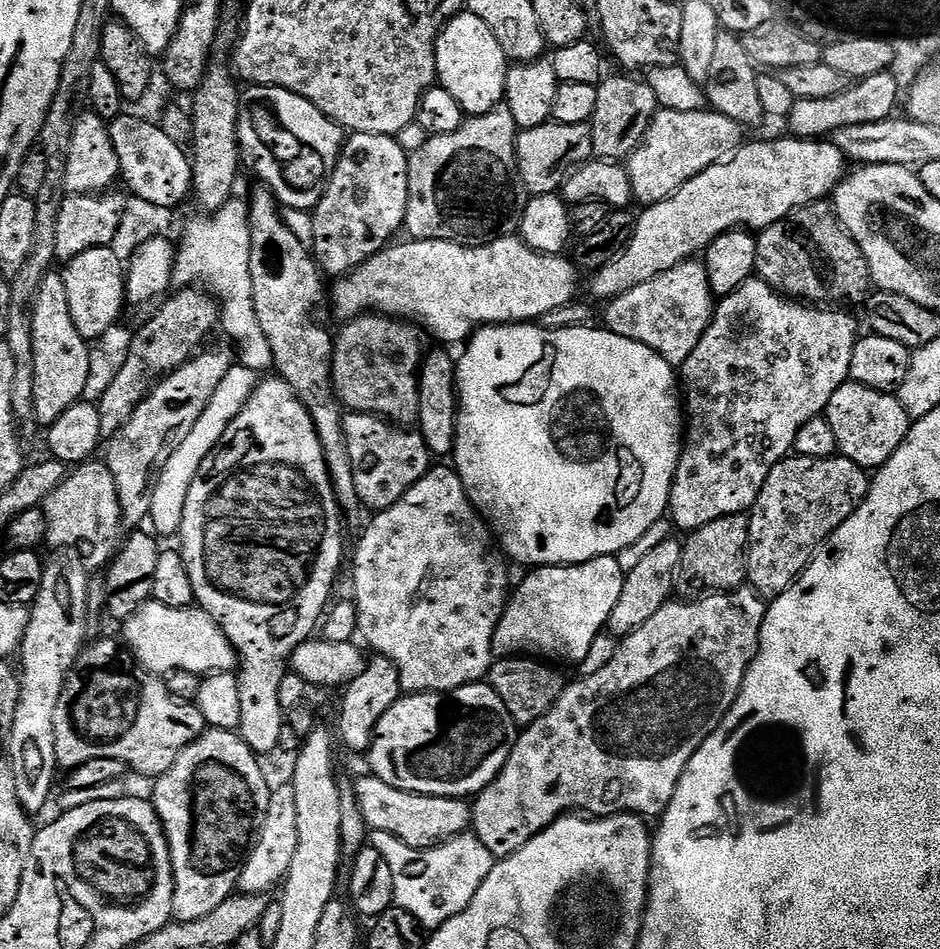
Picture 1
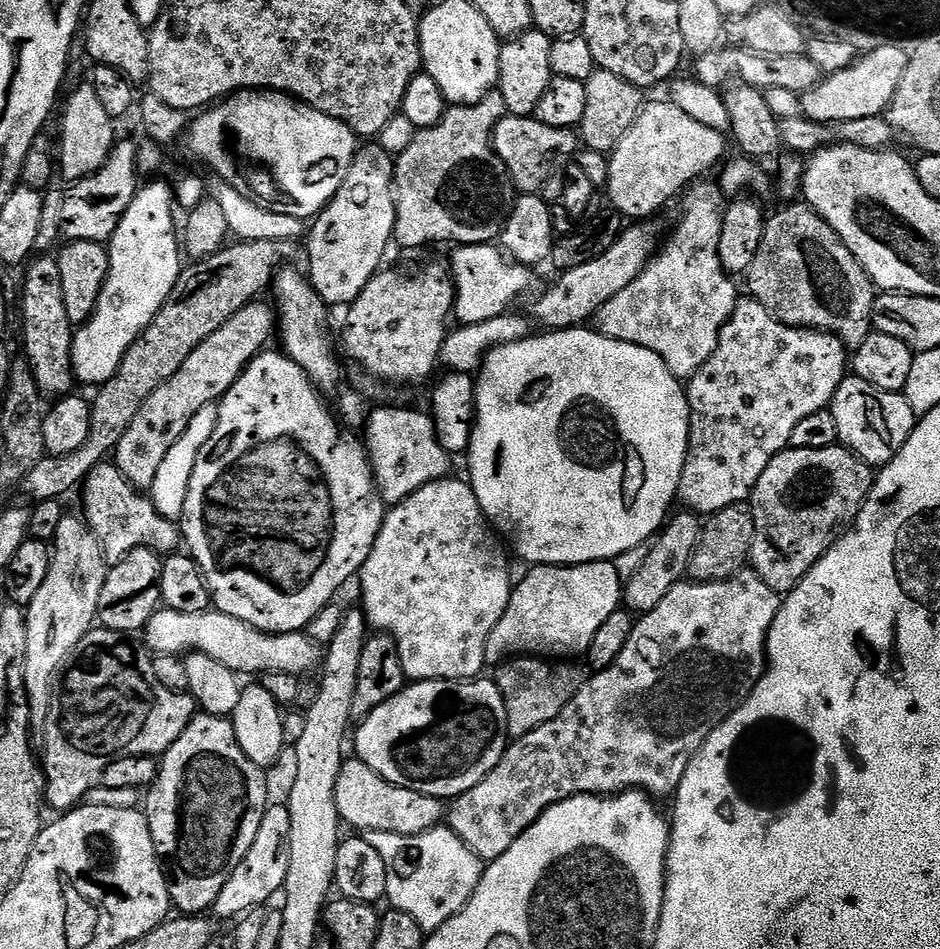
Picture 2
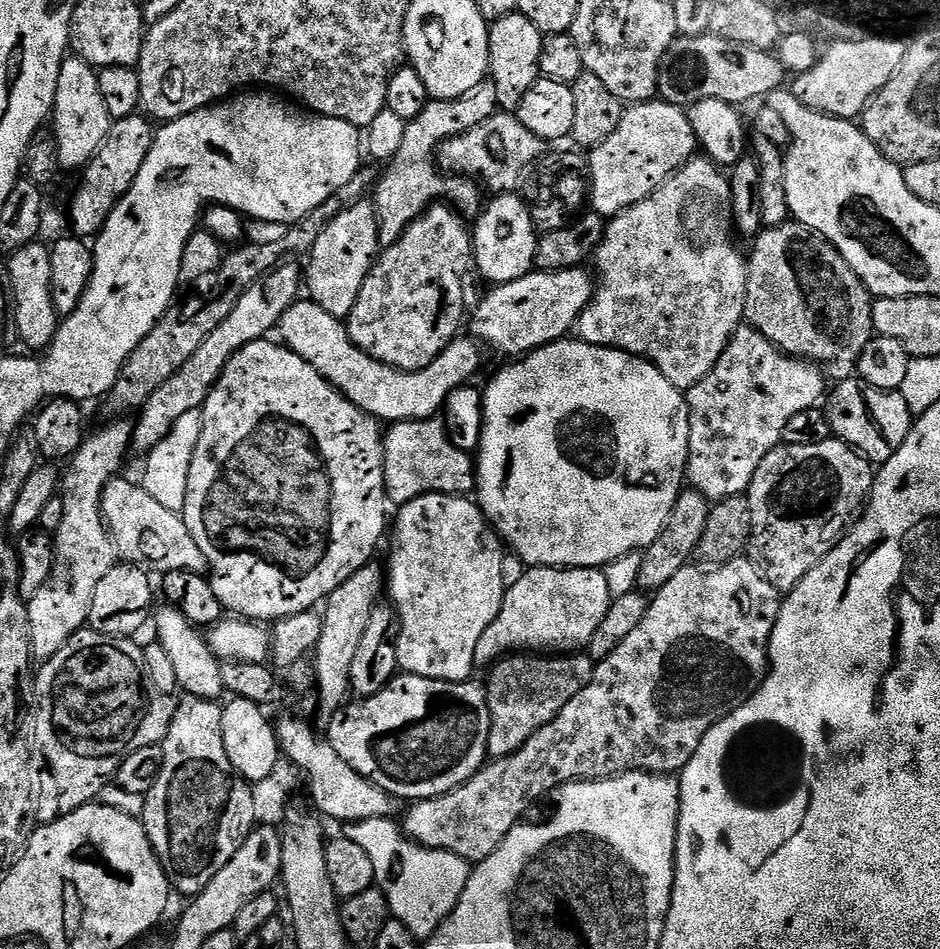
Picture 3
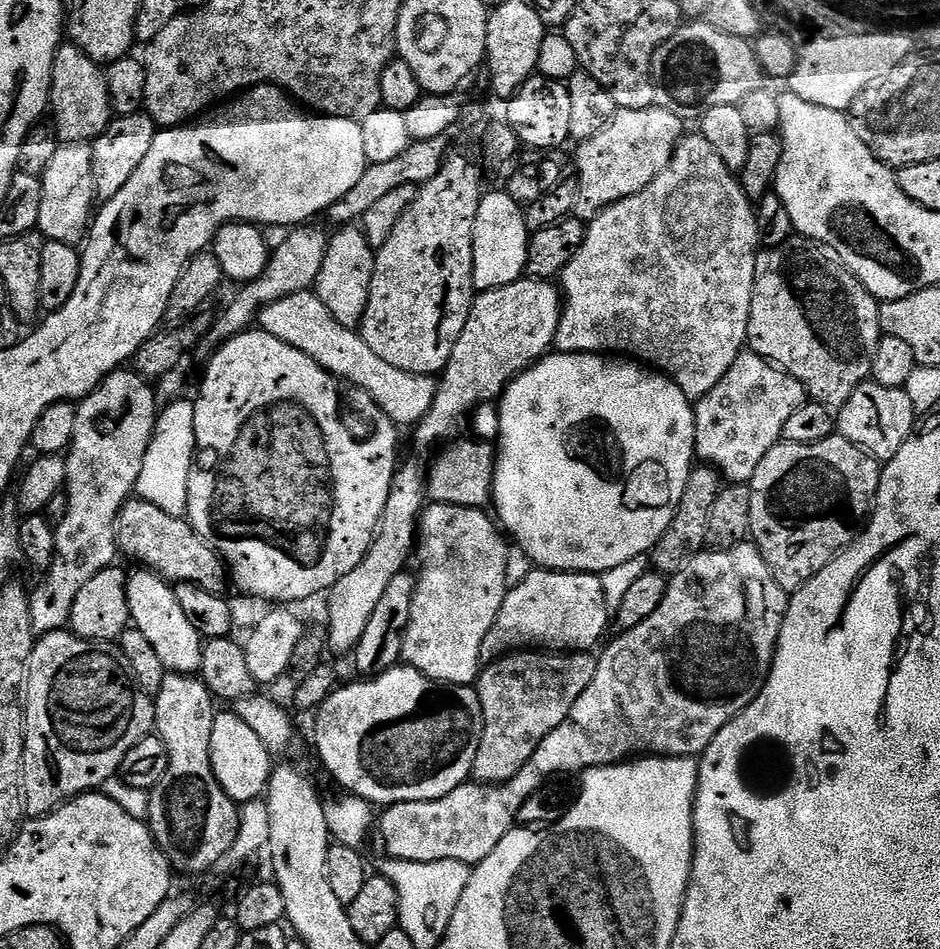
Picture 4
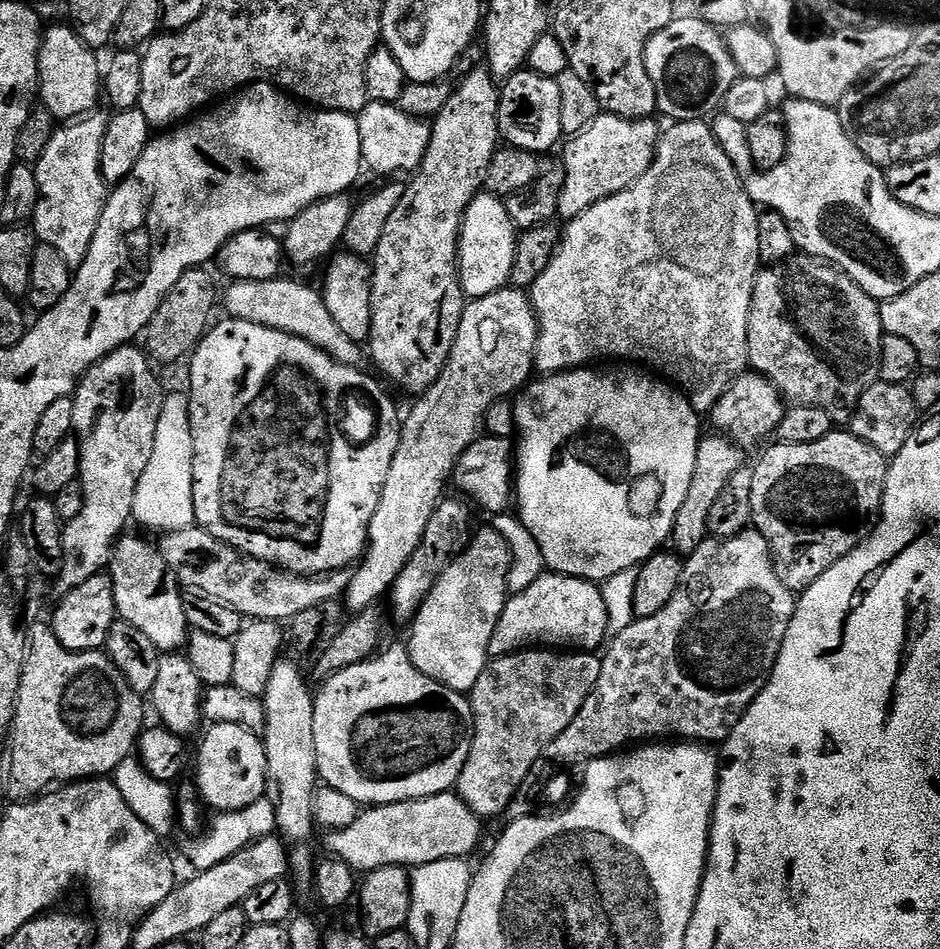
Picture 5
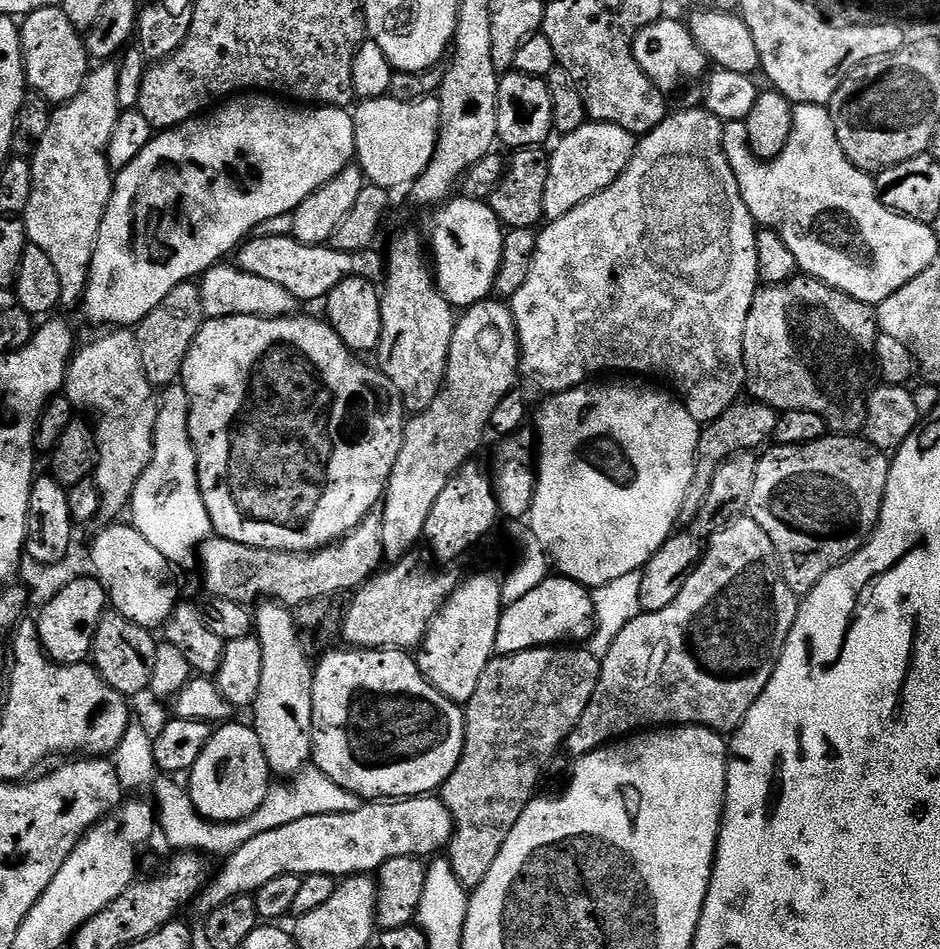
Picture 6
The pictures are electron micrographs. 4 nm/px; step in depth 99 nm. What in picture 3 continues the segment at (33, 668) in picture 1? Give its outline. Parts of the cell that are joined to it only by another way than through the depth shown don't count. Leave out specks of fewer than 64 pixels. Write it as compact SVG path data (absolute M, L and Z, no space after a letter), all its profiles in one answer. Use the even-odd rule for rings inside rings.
M116 418L113 424L104 424L97 432L89 431L80 444L80 448L72 455L70 463L62 476L62 495L66 511L62 514L62 526L54 533L56 557L50 578L46 578L46 586L38 590L28 601L28 633L32 643L32 655L37 661L43 662L62 646L70 637L79 632L88 623L88 607L94 602L94 590L98 590L98 582L110 574L112 567L118 562L116 549L112 546L112 539L108 536L108 528L104 525L102 514L102 494L110 481L121 475L120 467L124 459L130 456L132 447L132 424L124 418Z

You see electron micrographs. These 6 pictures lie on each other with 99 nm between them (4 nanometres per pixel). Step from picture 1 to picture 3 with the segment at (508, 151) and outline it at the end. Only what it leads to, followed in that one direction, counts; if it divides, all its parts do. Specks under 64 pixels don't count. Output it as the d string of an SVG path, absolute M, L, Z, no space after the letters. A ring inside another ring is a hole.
M485 82L473 92L453 100L429 99L426 110L418 114L418 118L407 121L406 134L402 134L402 147L394 159L387 161L385 168L388 169L382 172L374 189L376 214L380 218L381 249L394 246L405 230L441 198L465 218L475 217L481 211L481 185L475 179L461 174L442 174L435 158L440 144L471 128L477 128L499 108L498 90L494 90L491 82Z

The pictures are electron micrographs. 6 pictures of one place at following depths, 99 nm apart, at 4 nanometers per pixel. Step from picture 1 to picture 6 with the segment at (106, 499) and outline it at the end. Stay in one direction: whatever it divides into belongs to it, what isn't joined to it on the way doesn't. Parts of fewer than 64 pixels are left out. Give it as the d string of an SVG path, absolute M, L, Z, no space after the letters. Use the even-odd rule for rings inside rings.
M376 514L365 517L341 540L335 540L317 552L266 550L213 535L200 545L198 564L199 560L209 597L226 598L245 606L275 602L295 610L302 602L336 598L339 592L351 593L381 571L385 558L380 517Z

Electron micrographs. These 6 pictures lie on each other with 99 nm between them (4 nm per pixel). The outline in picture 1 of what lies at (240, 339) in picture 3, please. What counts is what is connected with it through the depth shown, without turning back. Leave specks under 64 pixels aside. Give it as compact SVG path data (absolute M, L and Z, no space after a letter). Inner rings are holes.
M220 344L217 348L205 347L196 353L192 359L188 360L181 368L176 368L167 376L163 377L145 396L143 402L130 414L126 426L118 430L118 434L107 437L106 451L103 453L103 463L107 464L110 474L114 474L114 486L118 486L118 502L120 503L120 519L123 527L128 530L136 530L141 527L140 524L147 521L150 517L150 502L154 502L154 486L158 486L158 478L170 462L174 450L182 446L186 434L194 430L198 418L202 418L202 410L210 406L210 398L214 398L214 390L222 383L222 378L234 367L234 352L227 348L226 345Z

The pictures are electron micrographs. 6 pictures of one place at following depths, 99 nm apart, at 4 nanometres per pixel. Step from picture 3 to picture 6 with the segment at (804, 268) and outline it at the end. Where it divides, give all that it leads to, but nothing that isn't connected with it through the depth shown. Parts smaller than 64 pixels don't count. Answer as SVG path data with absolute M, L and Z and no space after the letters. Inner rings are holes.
M797 274L781 284L769 284L757 291L746 318L744 335L744 370L746 392L753 401L769 404L780 412L810 410L822 418L832 434L860 434L868 413L870 385L874 380L876 355L876 310L858 302L837 288L831 288L813 276Z

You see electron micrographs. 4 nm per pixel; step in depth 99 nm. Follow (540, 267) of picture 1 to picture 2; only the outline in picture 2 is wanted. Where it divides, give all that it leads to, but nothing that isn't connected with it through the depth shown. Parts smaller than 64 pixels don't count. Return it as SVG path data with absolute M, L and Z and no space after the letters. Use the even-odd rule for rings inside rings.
M495 243L466 244L455 249L450 259L452 282L456 285L454 316L460 324L486 322L509 311L523 292L532 288L533 269L509 258ZM497 248L497 249L496 249Z

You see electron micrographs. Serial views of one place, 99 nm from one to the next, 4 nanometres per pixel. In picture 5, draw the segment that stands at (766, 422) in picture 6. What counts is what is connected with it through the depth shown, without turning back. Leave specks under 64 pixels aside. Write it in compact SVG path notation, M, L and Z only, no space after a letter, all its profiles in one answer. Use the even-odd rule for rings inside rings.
M723 434L705 435L698 446L698 454L694 458L694 478L690 478L690 490L686 490L686 502L682 502L682 510L678 510L678 518L674 518L674 526L670 537L671 551L681 558L692 555L702 542L709 539L708 523L710 522L710 506L718 502L718 494L734 478L739 468L745 467L745 449L729 440Z

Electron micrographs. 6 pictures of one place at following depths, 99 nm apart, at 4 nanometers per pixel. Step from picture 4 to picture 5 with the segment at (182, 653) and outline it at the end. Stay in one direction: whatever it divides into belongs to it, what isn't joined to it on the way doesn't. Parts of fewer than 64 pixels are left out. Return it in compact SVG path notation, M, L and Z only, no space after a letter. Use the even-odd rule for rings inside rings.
M131 534L121 536L112 554L110 575L119 619L138 626L161 654L179 653L188 643L190 629L181 585L169 572L159 547Z

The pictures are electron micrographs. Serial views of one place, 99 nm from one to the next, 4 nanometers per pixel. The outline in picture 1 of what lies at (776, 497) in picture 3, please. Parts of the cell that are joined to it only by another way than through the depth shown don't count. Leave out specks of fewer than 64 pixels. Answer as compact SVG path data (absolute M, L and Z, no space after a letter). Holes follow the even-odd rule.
M789 455L770 470L748 521L747 583L765 598L781 596L809 562L824 547L824 543L854 514L868 493L870 476L844 456L806 458Z

